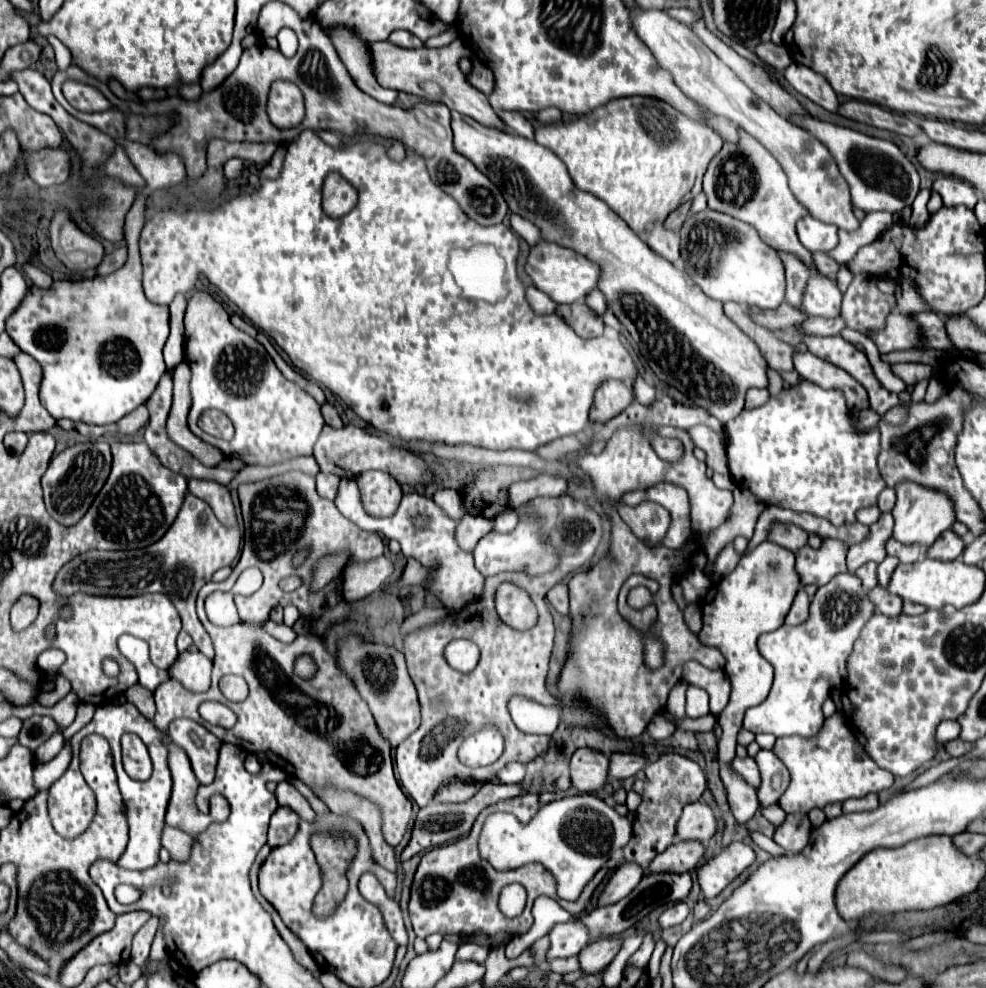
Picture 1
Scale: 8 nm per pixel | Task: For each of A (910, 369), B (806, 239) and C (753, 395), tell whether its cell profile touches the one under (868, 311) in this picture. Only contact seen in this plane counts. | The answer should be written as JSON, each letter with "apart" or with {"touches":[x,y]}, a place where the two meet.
{"A":"apart","B":"apart","C":"apart"}

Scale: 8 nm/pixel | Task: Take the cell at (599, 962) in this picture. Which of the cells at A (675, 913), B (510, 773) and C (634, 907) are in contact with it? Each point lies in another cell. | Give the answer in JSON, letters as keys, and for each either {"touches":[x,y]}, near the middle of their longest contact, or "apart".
{"A":"apart","B":"apart","C":{"touches":[606,937]}}

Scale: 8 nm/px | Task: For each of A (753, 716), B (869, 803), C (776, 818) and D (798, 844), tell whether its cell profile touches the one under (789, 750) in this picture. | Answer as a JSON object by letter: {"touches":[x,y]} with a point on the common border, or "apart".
{"A":{"touches":[804,737]},"B":{"touches":[860,797]},"C":{"touches":[782,809]},"D":{"touches":[797,813]}}

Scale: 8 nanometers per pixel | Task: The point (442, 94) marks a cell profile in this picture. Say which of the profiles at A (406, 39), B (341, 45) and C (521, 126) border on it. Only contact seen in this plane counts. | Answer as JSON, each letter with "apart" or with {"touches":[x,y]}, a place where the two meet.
{"A":{"touches":[404,47]},"B":{"touches":[376,74]},"C":{"touches":[500,120]}}

